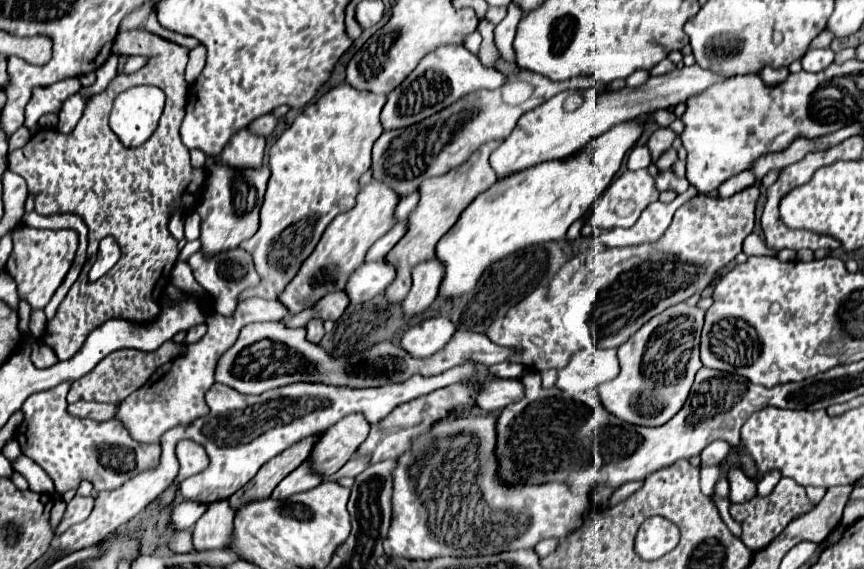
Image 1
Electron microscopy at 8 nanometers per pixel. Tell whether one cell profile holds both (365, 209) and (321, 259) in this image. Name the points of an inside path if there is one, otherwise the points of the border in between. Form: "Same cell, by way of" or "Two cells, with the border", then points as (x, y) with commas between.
Same cell, by way of (353, 234), (326, 262)

